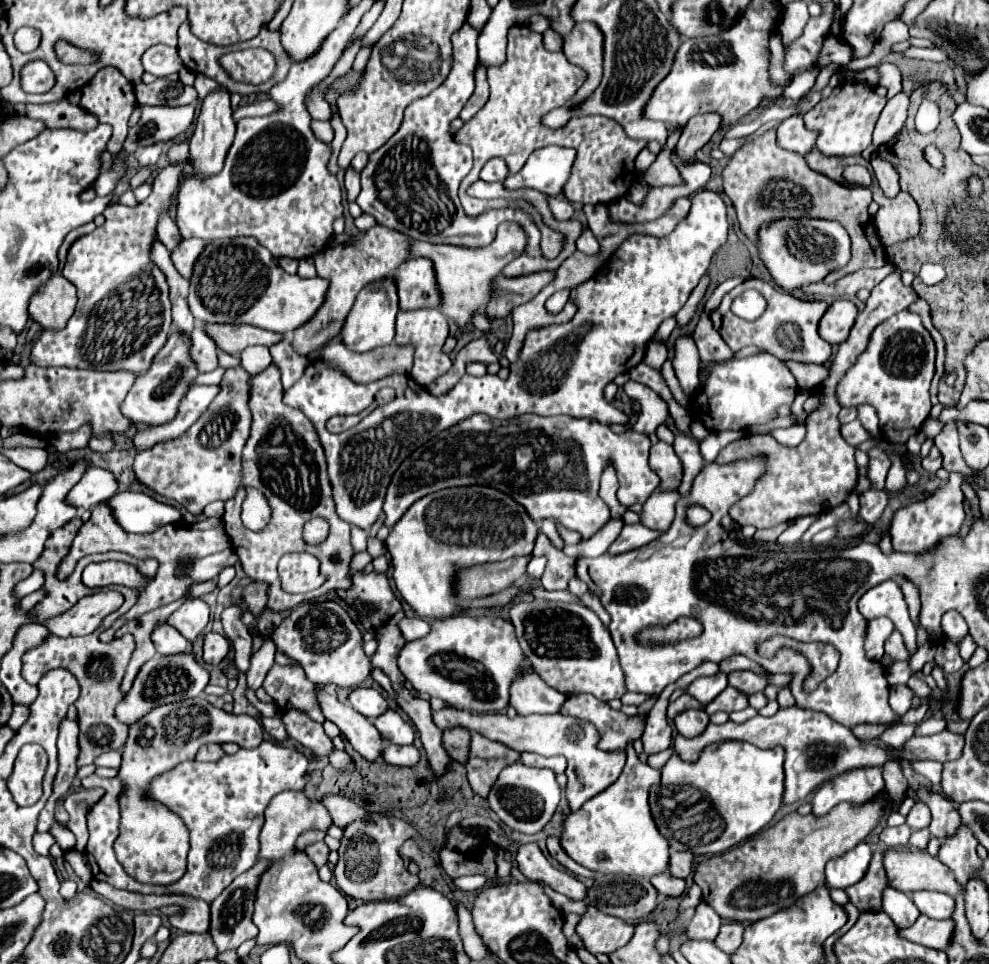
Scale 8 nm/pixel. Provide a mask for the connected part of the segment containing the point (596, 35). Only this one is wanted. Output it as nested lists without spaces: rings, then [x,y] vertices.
[[[576,23],[576,27],[564,37],[564,55],[570,59],[570,63],[588,71],[588,81],[571,99],[574,107],[588,99],[602,79],[604,35],[600,35],[600,29],[596,29],[594,23]]]

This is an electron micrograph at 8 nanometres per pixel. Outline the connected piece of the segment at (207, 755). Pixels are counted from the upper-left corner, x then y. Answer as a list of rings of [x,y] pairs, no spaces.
[[[208,745],[198,751],[196,761],[218,761],[222,755],[224,755],[224,751],[220,749],[220,745]]]

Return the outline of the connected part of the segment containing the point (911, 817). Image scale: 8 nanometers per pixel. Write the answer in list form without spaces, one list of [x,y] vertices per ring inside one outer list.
[[[918,801],[918,803],[912,807],[912,811],[908,813],[906,823],[912,827],[912,831],[920,831],[920,829],[926,829],[926,827],[928,827],[930,819],[932,819],[932,817],[930,817],[928,805],[922,803],[922,801]]]

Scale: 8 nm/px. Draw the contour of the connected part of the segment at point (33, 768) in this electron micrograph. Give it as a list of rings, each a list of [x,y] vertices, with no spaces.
[[[24,747],[14,763],[14,775],[8,779],[8,789],[18,805],[34,805],[42,795],[42,777],[48,757],[40,747]]]

